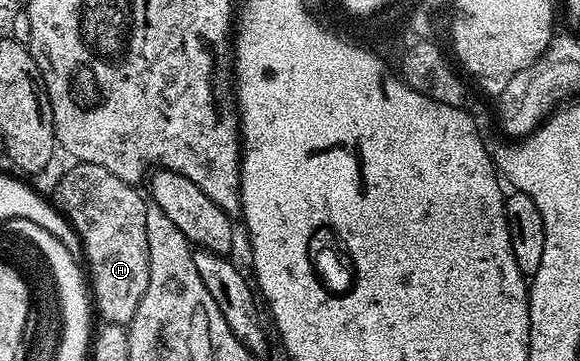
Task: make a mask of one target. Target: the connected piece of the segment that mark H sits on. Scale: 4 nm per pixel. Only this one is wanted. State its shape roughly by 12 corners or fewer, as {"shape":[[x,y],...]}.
{"shape":[[71,164],[53,204],[92,305],[129,326],[148,291],[147,198]]}

